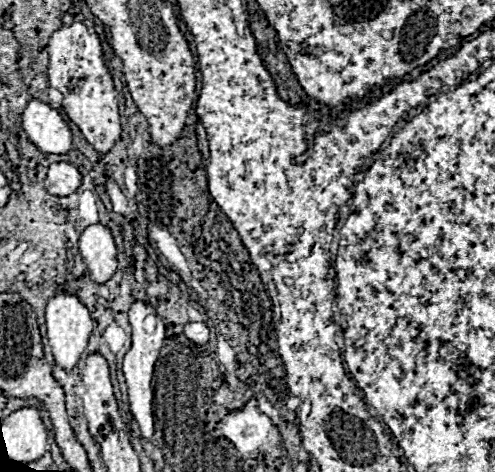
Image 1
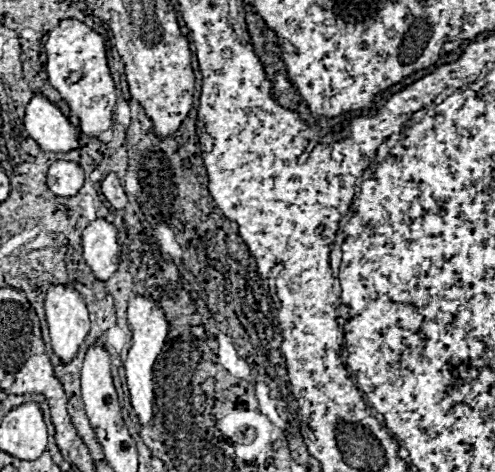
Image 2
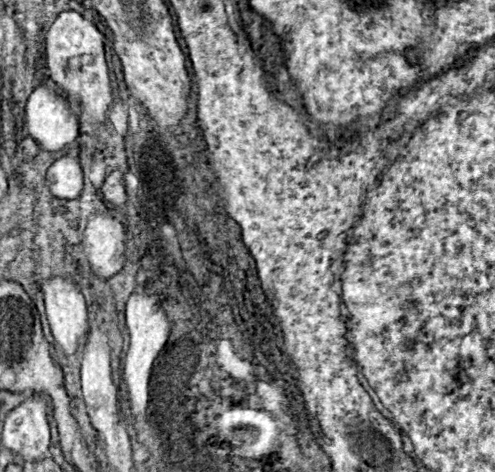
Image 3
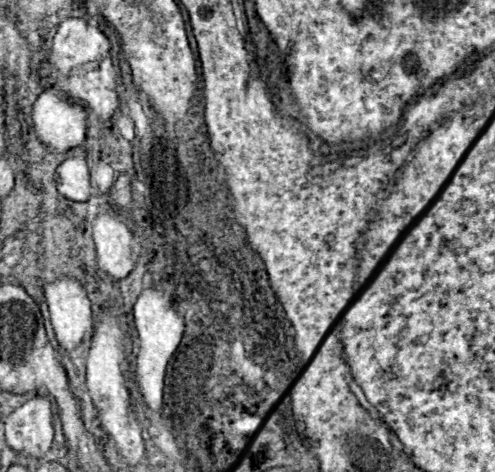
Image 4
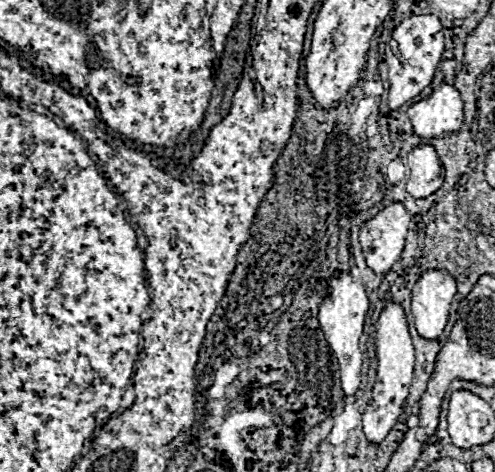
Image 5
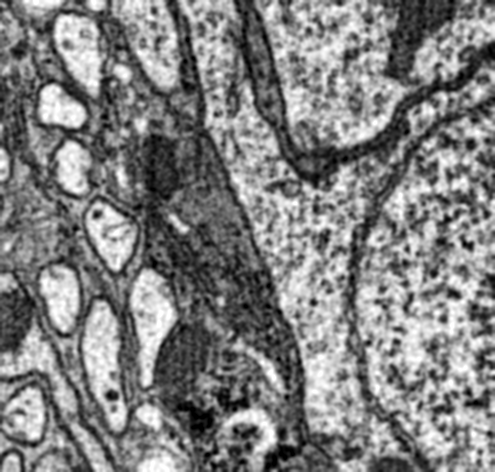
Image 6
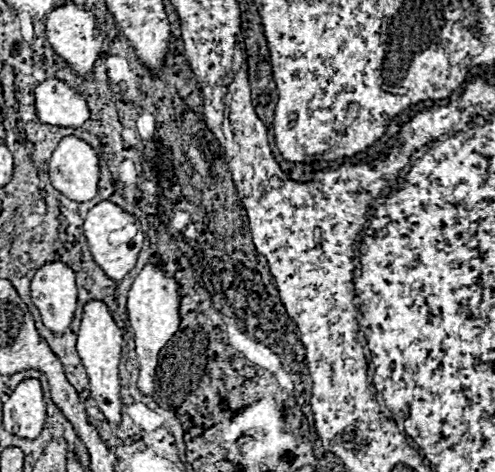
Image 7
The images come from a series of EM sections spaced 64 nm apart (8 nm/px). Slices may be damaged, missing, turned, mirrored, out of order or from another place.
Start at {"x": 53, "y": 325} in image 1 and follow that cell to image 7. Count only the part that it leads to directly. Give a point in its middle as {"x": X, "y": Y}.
{"x": 52, "y": 289}

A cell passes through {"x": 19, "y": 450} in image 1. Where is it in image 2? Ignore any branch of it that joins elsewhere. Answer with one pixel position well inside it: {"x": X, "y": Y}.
{"x": 23, "y": 433}

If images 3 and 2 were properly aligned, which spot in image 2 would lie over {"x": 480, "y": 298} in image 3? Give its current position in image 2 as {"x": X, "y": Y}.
{"x": 474, "y": 303}

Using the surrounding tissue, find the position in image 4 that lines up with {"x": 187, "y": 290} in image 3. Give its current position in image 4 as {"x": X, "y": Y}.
{"x": 197, "y": 291}

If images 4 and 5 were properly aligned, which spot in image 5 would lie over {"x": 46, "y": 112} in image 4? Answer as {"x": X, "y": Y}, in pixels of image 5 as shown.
{"x": 452, "y": 109}

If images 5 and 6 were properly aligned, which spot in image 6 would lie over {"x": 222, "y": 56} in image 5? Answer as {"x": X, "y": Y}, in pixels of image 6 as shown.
{"x": 272, "y": 56}

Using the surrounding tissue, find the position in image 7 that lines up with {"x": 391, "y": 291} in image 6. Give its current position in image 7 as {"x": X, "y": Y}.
{"x": 390, "y": 285}

